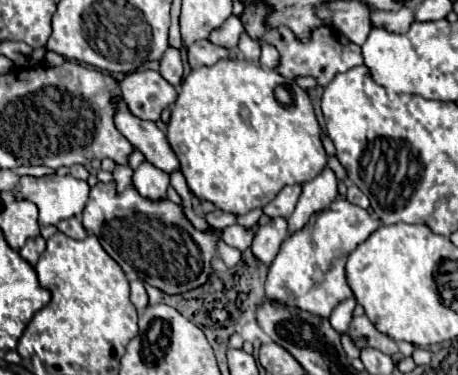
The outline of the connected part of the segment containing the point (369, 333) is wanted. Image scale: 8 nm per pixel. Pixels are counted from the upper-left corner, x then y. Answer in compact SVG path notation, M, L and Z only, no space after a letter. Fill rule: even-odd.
M361 315L361 317L353 317L351 323L349 323L349 329L345 331L357 349L367 349L367 347L373 347L373 349L379 349L387 355L393 355L397 353L397 343L393 339L387 339L387 335L375 331L373 323Z

